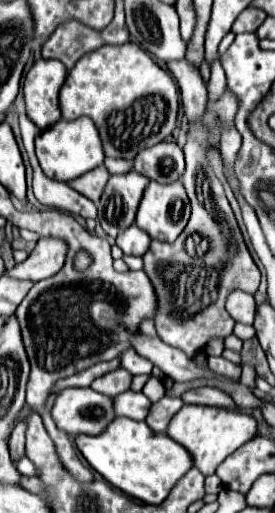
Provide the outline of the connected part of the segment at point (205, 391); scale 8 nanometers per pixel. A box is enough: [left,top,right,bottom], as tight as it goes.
[181,386,235,408]

